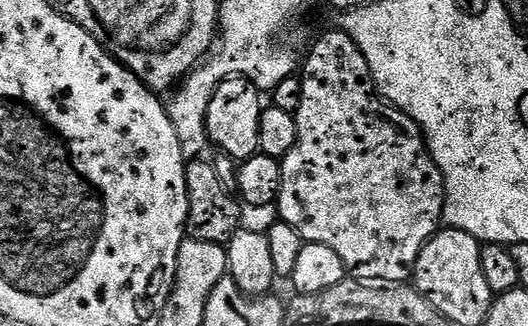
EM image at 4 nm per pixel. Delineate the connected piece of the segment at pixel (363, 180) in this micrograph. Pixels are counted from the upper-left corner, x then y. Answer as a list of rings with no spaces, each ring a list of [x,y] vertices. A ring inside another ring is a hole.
[[[344,29],[329,30],[313,47],[309,50],[309,55],[303,58],[303,65],[299,70],[299,77],[303,84],[303,104],[299,104],[297,113],[297,139],[295,148],[287,152],[285,158],[280,159],[281,163],[281,183],[279,184],[279,196],[275,203],[276,217],[282,222],[291,224],[295,232],[304,242],[314,242],[315,244],[327,244],[327,248],[333,249],[338,253],[339,260],[343,260],[346,271],[352,277],[374,284],[384,284],[387,282],[408,283],[413,277],[413,269],[419,260],[419,252],[437,235],[438,230],[442,229],[445,217],[445,181],[443,172],[439,164],[435,164],[433,154],[429,151],[429,146],[425,143],[425,135],[421,133],[414,118],[409,118],[402,110],[395,108],[390,102],[382,98],[377,87],[373,85],[371,68],[359,52],[355,40],[346,34]]]

